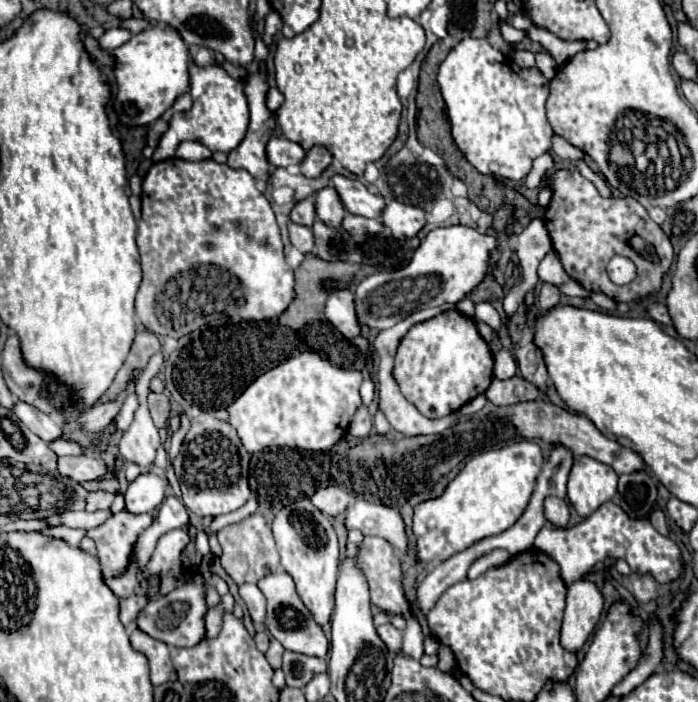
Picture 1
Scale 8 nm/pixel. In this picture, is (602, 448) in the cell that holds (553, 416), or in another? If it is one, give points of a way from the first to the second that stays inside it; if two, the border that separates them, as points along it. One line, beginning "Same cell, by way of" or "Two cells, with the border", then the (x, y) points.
Same cell, by way of (584, 425)

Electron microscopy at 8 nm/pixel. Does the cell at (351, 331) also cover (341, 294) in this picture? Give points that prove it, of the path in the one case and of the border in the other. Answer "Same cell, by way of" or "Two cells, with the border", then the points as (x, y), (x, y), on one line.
Same cell, by way of (345, 313)

